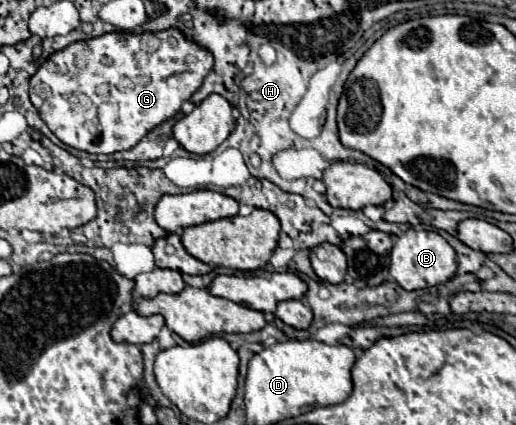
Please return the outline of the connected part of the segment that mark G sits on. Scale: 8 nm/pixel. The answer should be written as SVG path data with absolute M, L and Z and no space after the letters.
M181 30L163 32L111 32L99 38L73 42L65 50L51 54L29 82L29 98L41 120L67 146L89 154L113 154L133 148L149 130L173 118L181 104L203 84L213 66L207 50L187 40Z

